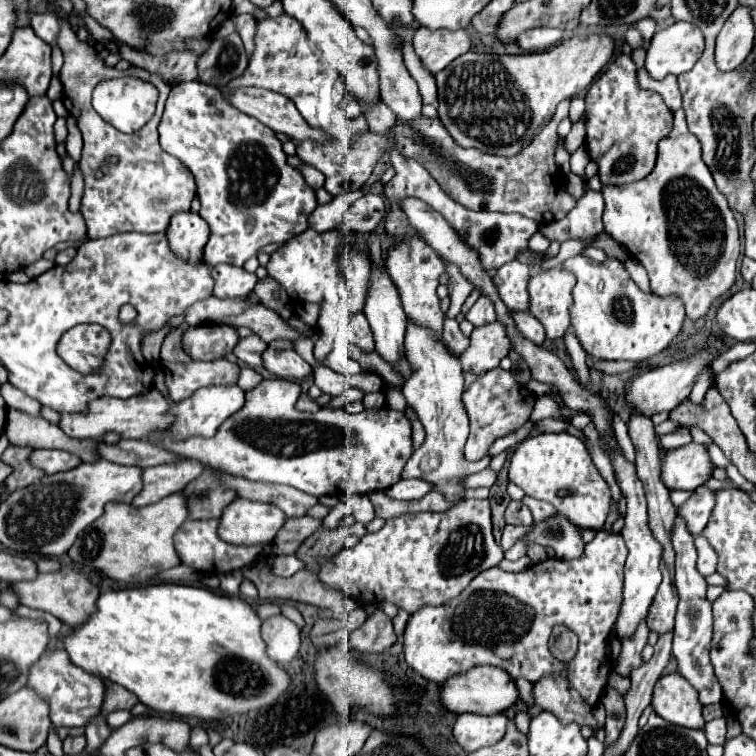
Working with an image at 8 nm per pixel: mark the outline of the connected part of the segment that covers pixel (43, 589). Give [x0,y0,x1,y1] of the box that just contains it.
[11,563,99,627]

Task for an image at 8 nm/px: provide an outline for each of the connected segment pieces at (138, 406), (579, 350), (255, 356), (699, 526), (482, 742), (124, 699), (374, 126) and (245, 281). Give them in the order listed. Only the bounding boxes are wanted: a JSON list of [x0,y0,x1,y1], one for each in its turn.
[[59,389,173,439],[563,327,589,385],[233,333,267,369],[679,487,715,535],[453,713,509,753],[101,679,139,713],[361,101,395,133],[211,265,257,299]]

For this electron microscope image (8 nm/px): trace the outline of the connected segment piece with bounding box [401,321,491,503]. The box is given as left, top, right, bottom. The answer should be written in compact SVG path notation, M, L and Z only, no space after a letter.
M411 321L405 333L405 359L411 367L411 377L403 385L403 395L407 405L415 411L417 419L425 427L425 443L409 457L407 465L401 471L403 479L425 479L435 483L435 491L443 493L449 501L459 503L465 497L465 487L461 485L463 477L485 469L491 463L491 455L477 463L469 463L463 457L463 445L469 435L469 419L461 407L463 395L463 371L461 363L451 357L441 343L435 341L431 331L415 327Z

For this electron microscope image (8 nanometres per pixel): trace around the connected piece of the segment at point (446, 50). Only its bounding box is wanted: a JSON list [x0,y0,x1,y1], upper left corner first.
[413,27,471,75]

